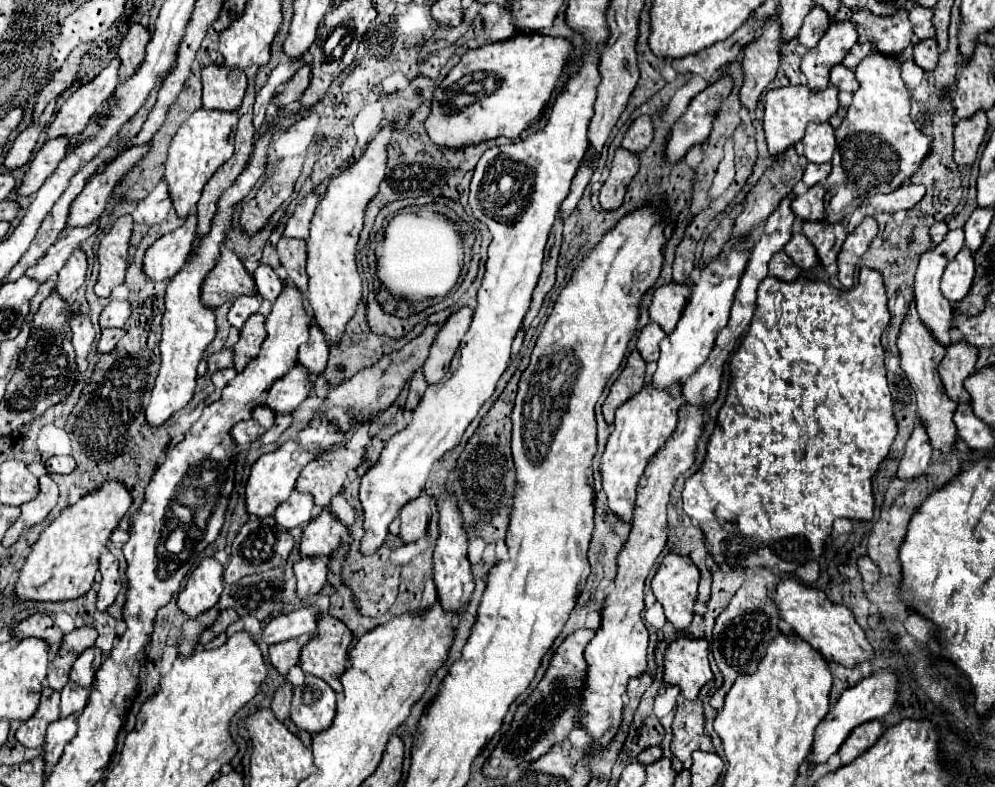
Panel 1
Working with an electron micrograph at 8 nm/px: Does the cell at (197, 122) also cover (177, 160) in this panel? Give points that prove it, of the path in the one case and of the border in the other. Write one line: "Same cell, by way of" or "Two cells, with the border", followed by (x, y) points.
Same cell, by way of (191, 138)

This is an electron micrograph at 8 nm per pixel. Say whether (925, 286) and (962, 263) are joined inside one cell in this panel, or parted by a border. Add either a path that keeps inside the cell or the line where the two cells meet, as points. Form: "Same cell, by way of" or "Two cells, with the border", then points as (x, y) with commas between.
Two cells, with the border (954, 307), (942, 295), (942, 290), (940, 289), (941, 278), (946, 265), (965, 246)

